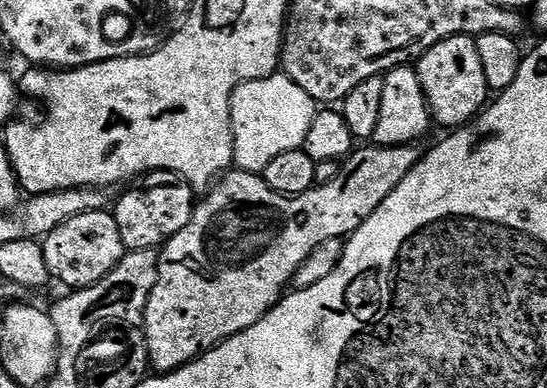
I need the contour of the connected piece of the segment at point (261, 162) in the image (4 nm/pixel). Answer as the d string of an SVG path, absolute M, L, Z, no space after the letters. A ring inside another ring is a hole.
M275 73L267 79L241 83L230 98L230 120L234 134L233 166L240 171L261 173L280 153L297 151L308 137L308 129L316 114L316 104L296 81Z

